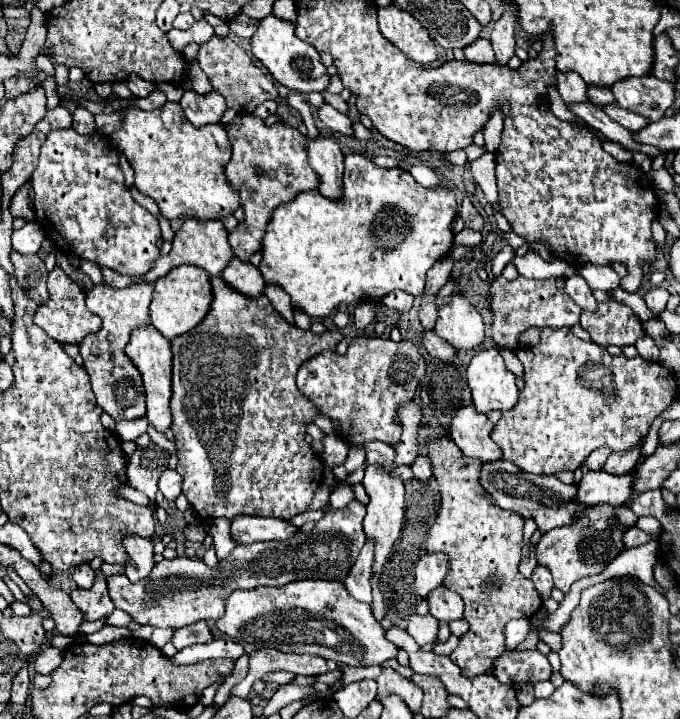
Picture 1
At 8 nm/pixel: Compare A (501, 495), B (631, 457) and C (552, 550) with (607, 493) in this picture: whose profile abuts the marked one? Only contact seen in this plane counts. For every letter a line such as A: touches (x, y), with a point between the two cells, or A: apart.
A: touches (578, 501)
B: touches (617, 474)
C: touches (602, 503)

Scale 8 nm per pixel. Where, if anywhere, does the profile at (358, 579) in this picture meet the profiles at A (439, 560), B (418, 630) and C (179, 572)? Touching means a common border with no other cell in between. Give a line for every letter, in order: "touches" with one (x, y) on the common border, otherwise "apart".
A: apart
B: apart
C: touches (355, 560)

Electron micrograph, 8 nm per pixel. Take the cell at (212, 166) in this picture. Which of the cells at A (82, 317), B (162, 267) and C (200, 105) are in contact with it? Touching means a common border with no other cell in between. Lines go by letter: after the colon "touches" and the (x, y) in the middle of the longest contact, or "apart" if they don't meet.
A: apart
B: touches (202, 221)
C: touches (191, 122)

